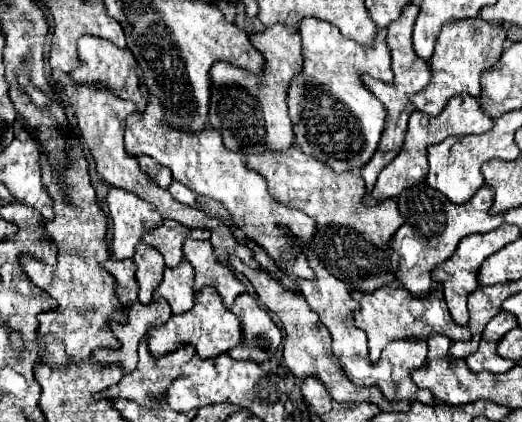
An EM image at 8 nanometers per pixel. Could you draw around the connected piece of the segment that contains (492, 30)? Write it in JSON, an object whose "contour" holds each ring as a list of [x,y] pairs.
{"contour":[[[480,17],[476,19],[468,19],[468,21],[452,21],[448,25],[444,25],[444,31],[440,33],[440,39],[436,43],[436,49],[434,49],[434,55],[430,59],[430,71],[432,71],[432,79],[430,83],[416,95],[410,97],[410,101],[414,103],[414,107],[430,117],[436,117],[442,113],[442,109],[446,107],[448,99],[454,97],[454,95],[460,95],[460,93],[468,93],[472,97],[478,97],[480,95],[480,75],[488,69],[488,67],[494,67],[502,55],[502,43],[504,43],[504,29],[496,23],[488,23]]]}

